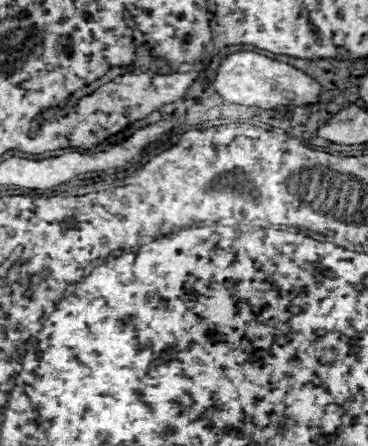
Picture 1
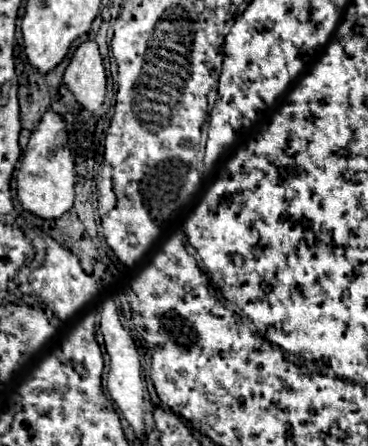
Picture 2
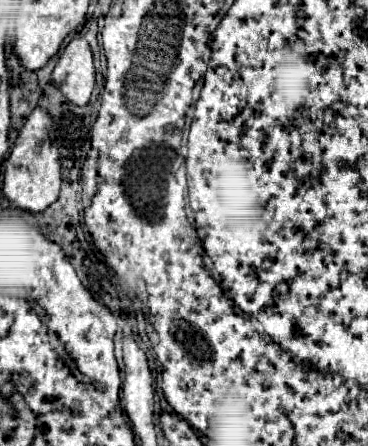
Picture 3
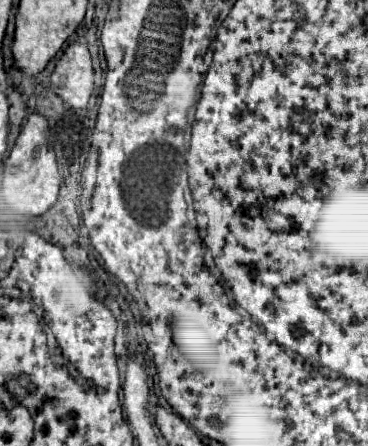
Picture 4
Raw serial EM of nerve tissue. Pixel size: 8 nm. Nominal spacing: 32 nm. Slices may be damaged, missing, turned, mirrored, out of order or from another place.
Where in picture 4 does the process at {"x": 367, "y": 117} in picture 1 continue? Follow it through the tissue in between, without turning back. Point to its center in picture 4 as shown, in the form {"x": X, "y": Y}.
{"x": 72, "y": 80}

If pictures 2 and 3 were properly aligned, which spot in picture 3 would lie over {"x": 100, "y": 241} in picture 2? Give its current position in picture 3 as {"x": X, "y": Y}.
{"x": 83, "y": 227}

